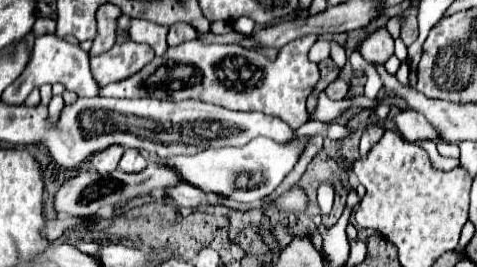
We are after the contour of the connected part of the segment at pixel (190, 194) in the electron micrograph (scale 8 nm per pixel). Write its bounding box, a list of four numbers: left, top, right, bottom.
[167,182,225,210]

